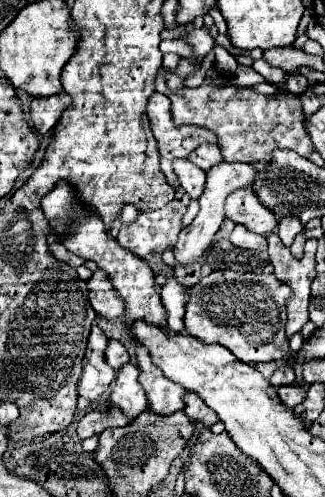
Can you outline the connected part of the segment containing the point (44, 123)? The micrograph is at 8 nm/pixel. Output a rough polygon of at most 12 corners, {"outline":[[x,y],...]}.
{"outline":[[68,93],[34,99],[30,105],[38,133],[50,133],[72,99]]}

